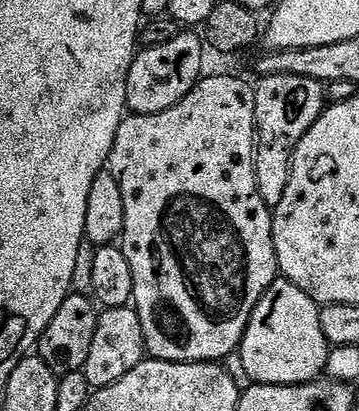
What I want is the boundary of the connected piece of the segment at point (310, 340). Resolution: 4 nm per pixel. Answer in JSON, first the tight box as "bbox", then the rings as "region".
{"bbox":[240,277,332,386],"region":[[[284,277],[275,278],[256,304],[242,337],[240,353],[244,372],[251,383],[260,386],[302,386],[323,377],[332,347],[320,328],[320,306],[308,292],[296,288]]]}

